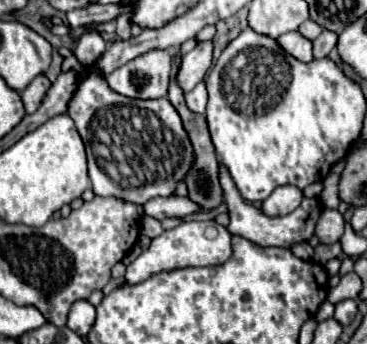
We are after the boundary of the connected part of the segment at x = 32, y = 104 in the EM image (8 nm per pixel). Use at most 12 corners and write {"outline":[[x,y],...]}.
{"outline":[[41,74],[21,90],[27,114],[41,106],[51,82]]}

